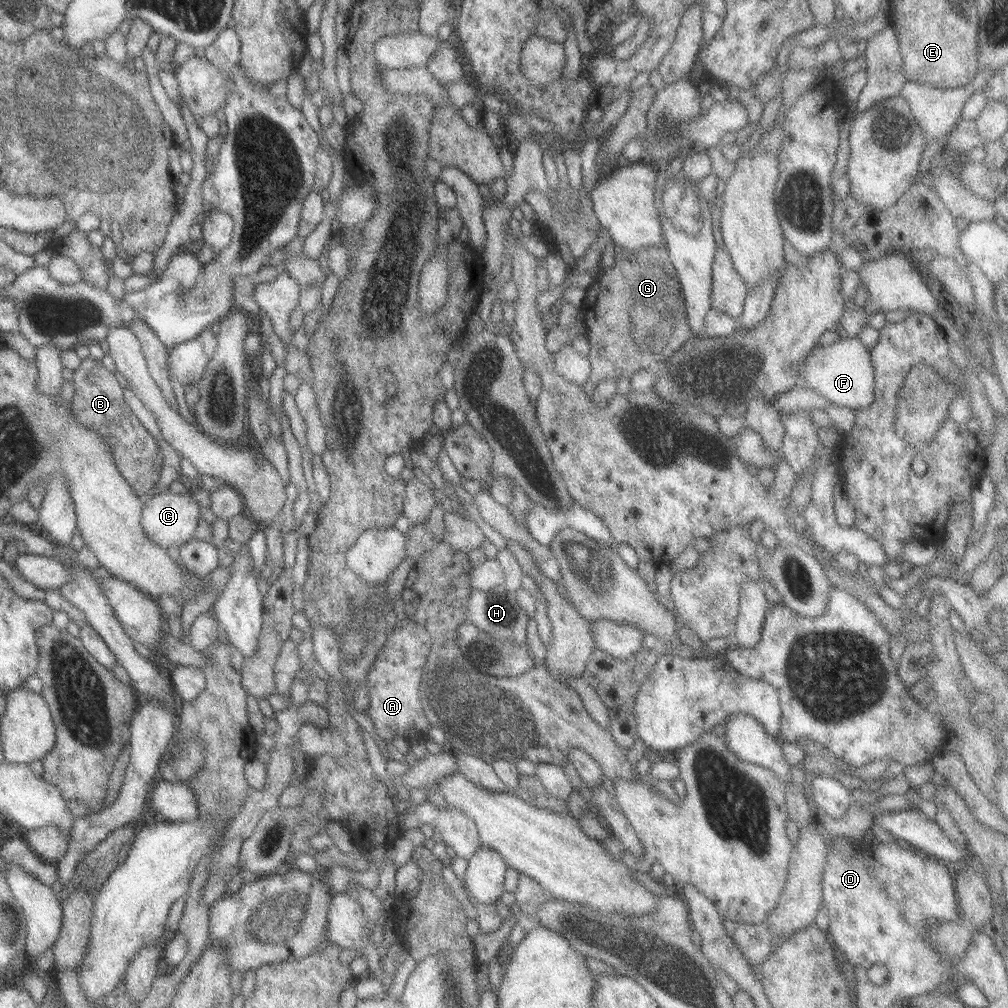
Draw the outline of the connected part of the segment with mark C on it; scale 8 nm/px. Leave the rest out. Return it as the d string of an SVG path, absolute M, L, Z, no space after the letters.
M168 490L157 493L157 495L143 500L140 516L141 529L147 535L147 539L151 539L151 542L161 549L179 547L193 537L200 507L187 493L183 495L170 494Z

